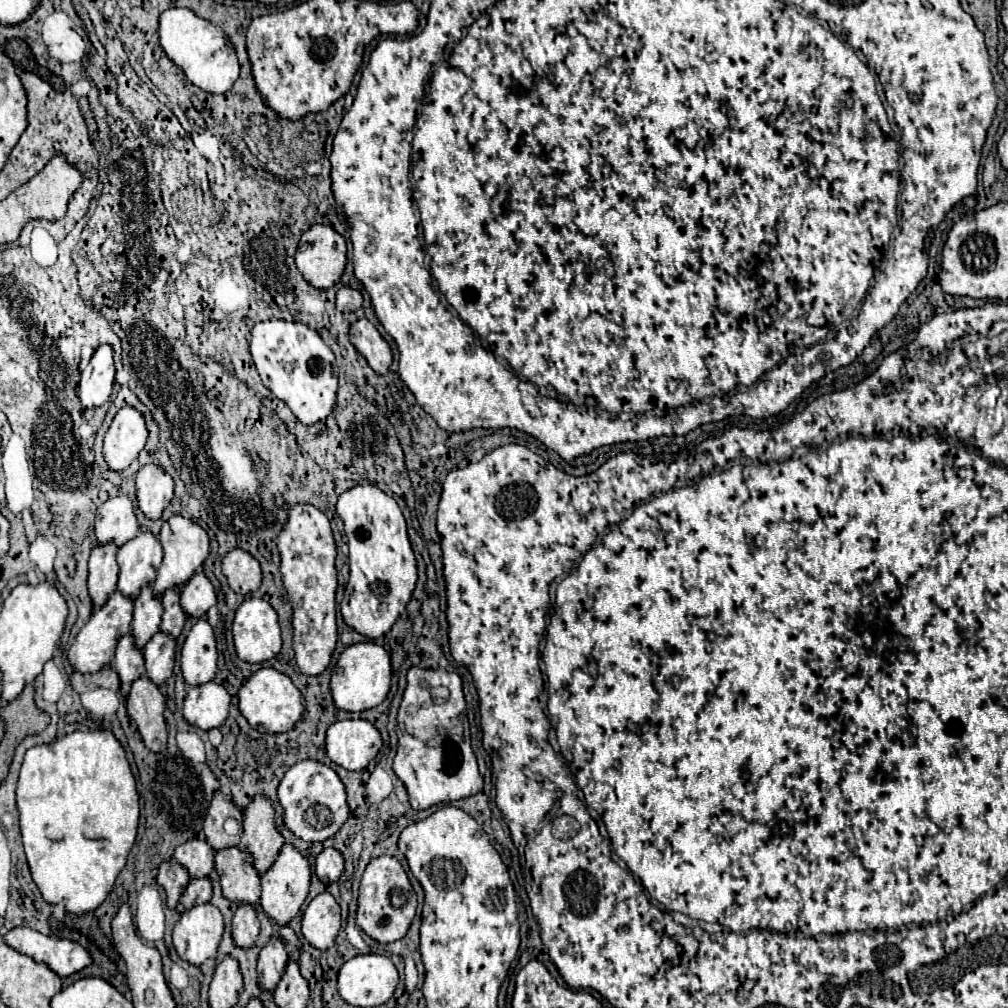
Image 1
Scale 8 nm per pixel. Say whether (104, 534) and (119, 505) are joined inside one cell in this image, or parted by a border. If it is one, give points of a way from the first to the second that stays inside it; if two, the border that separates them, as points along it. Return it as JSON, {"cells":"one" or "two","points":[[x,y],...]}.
{"cells":"one","points":[[108,520]]}

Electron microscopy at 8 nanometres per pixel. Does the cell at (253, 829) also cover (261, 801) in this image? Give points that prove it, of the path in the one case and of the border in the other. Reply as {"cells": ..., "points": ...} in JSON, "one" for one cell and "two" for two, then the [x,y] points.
{"cells":"one","points":[[259,815]]}

